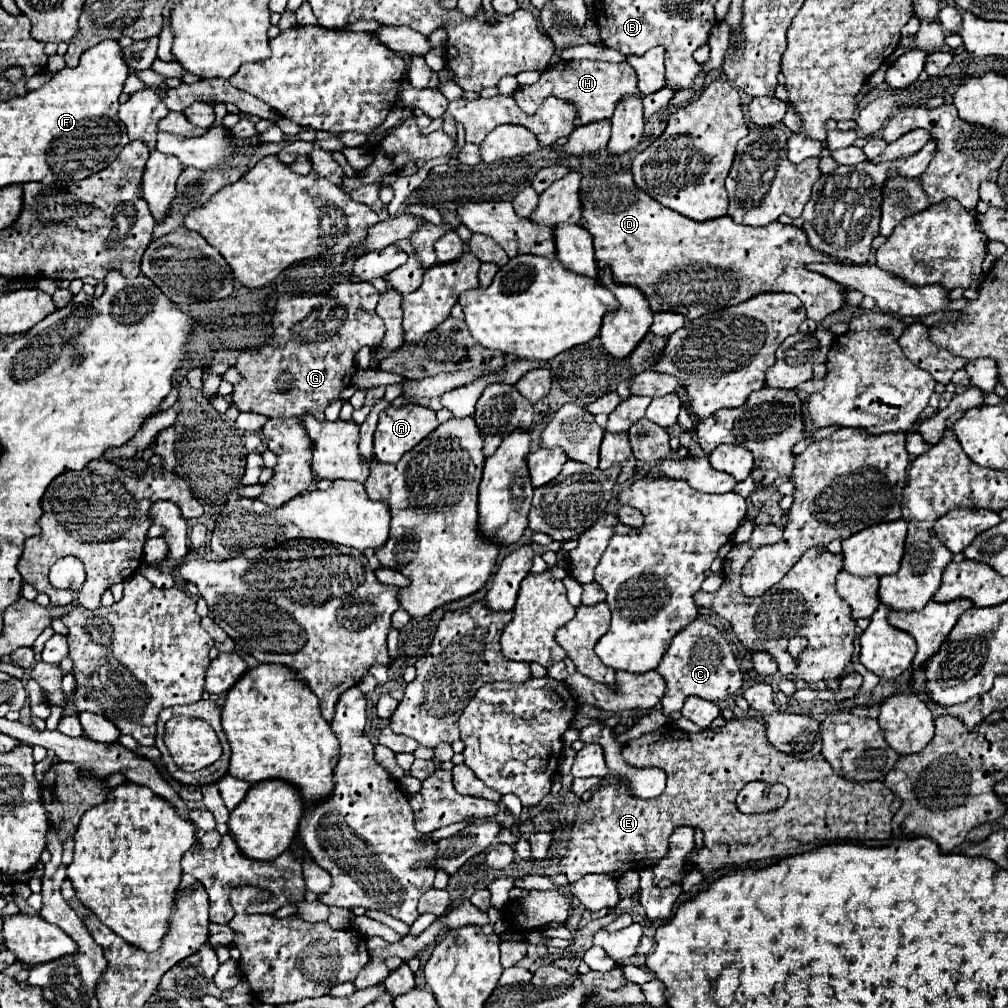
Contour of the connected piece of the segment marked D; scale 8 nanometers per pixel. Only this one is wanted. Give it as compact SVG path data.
M586 174L582 178L582 218L580 226L586 228L594 238L596 262L598 266L608 266L614 274L616 282L634 284L638 286L644 296L648 298L652 310L672 310L682 312L686 318L694 320L706 312L722 310L746 302L748 298L760 292L792 292L796 294L804 306L810 320L820 322L828 314L846 306L846 290L834 280L828 280L820 272L808 270L810 262L826 262L834 260L824 252L810 248L806 234L798 226L784 226L780 222L768 226L746 226L734 224L730 216L708 220L708 222L694 222L674 210L660 206L654 198L646 196L646 192L638 190L632 174Z

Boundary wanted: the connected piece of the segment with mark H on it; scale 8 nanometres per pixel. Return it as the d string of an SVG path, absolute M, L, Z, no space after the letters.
M560 60L556 66L544 70L536 84L518 88L514 92L514 96L518 100L518 106L526 114L534 114L546 96L558 96L562 100L568 100L578 110L578 116L576 116L578 126L584 126L590 122L600 122L600 120L610 120L618 100L622 100L626 96L642 98L642 94L638 92L638 86L636 86L634 70L630 68L630 64L626 64L626 62L608 64L608 62L596 62L596 60L580 60L580 62Z

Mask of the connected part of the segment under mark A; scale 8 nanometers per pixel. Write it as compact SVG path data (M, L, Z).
M418 404L386 408L380 412L374 432L374 456L378 462L394 464L404 452L412 450L422 438L438 428L436 412Z

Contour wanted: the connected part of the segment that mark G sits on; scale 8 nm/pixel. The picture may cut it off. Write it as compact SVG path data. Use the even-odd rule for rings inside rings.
M370 282L336 284L326 294L280 296L274 312L274 338L266 350L242 354L236 362L236 370L244 376L232 392L236 408L268 418L302 416L308 410L322 422L324 410L350 386L358 350L382 342L382 318L376 314L378 298L380 294ZM280 374L292 376L288 390L280 390Z

